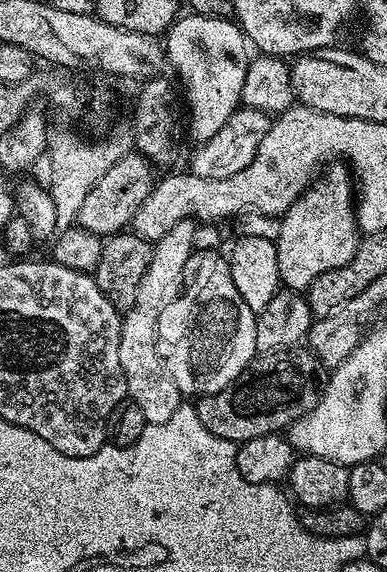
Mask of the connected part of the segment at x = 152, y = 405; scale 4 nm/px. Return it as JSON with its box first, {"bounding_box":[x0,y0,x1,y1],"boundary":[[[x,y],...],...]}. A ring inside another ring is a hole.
{"bounding_box":[120,220,196,424],"boundary":[[[190,220],[176,224],[172,232],[153,243],[152,260],[148,264],[148,272],[144,272],[144,280],[140,280],[136,304],[132,304],[132,308],[122,314],[120,368],[124,372],[129,401],[140,407],[148,424],[164,424],[164,420],[169,420],[172,412],[176,412],[176,408],[184,402],[184,395],[176,388],[172,376],[168,376],[158,351],[158,321],[166,303],[182,292],[187,277],[186,265],[196,250],[194,226],[195,223]]]}

